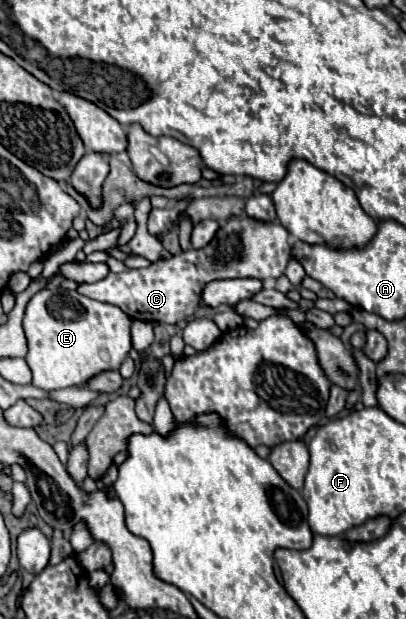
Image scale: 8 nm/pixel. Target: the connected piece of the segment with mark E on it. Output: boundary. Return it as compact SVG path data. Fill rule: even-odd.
M39 290L25 308L23 328L29 342L29 352L25 360L33 374L31 384L47 392L69 386L83 386L89 378L103 370L117 370L131 350L131 318L121 308L91 300L75 290Z

